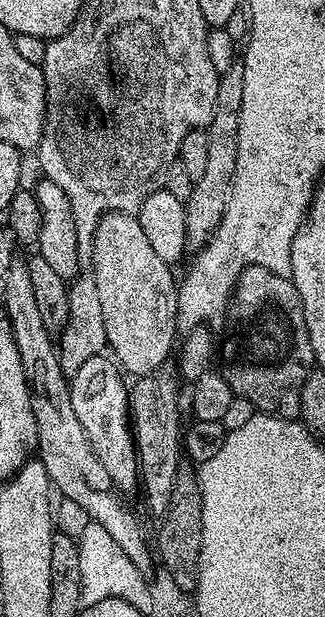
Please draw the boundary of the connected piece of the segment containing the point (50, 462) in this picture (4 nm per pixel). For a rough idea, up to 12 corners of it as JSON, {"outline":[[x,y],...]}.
{"outline":[[34,395],[36,455],[57,494],[146,567],[130,507],[69,395]]}

